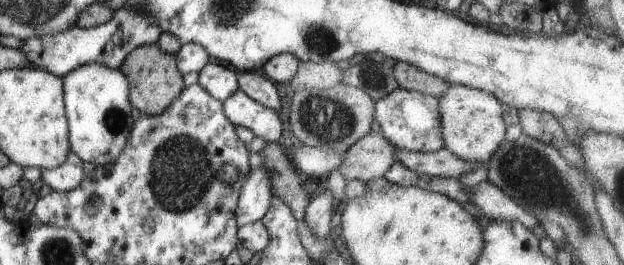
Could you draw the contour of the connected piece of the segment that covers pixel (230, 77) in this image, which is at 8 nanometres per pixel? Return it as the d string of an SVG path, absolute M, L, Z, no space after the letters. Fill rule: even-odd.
M208 62L198 74L198 84L207 90L212 98L224 101L239 89L239 72L231 66Z

